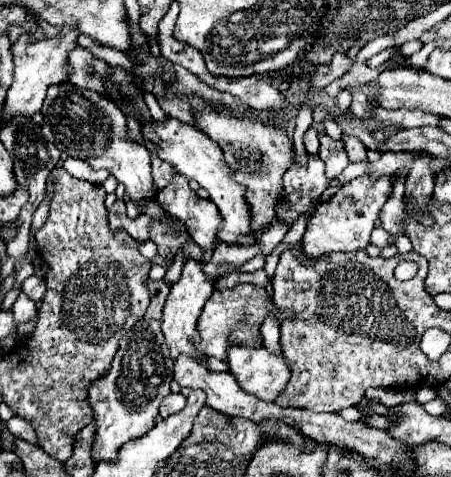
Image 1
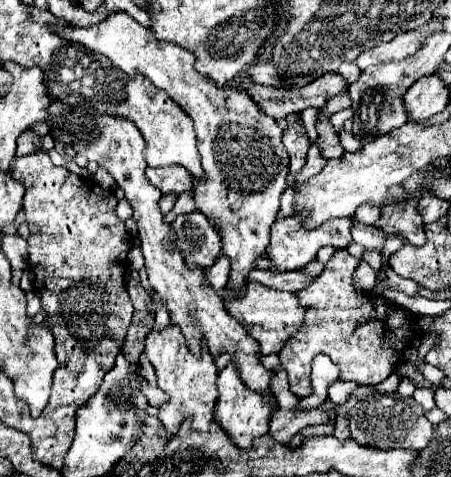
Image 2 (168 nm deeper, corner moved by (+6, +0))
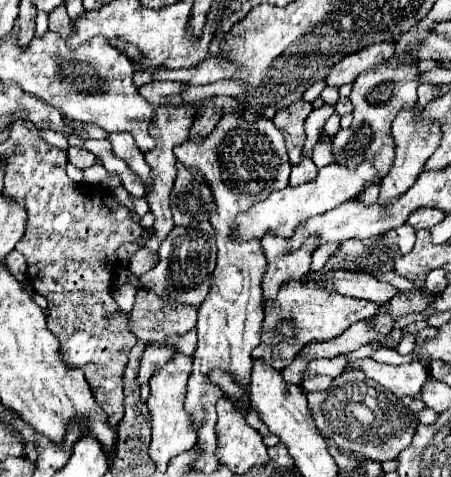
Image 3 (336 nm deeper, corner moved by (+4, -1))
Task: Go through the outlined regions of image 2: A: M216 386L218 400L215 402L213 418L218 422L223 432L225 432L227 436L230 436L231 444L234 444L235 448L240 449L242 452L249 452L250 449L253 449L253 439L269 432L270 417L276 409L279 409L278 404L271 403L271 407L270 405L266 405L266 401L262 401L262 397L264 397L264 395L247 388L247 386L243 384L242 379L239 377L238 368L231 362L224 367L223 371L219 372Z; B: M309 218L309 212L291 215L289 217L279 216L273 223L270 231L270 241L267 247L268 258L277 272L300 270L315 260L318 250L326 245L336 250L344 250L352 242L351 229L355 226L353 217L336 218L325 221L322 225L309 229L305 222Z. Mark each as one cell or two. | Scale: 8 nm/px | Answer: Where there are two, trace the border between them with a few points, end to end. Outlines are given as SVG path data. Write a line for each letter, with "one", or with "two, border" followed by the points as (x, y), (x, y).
A: one
B: one

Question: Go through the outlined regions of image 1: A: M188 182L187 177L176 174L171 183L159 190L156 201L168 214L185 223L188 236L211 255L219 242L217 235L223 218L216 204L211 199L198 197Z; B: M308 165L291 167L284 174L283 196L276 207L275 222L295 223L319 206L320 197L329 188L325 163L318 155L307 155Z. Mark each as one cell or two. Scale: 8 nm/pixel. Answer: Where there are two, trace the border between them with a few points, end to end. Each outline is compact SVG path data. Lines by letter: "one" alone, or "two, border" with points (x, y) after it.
A: one
B: one

